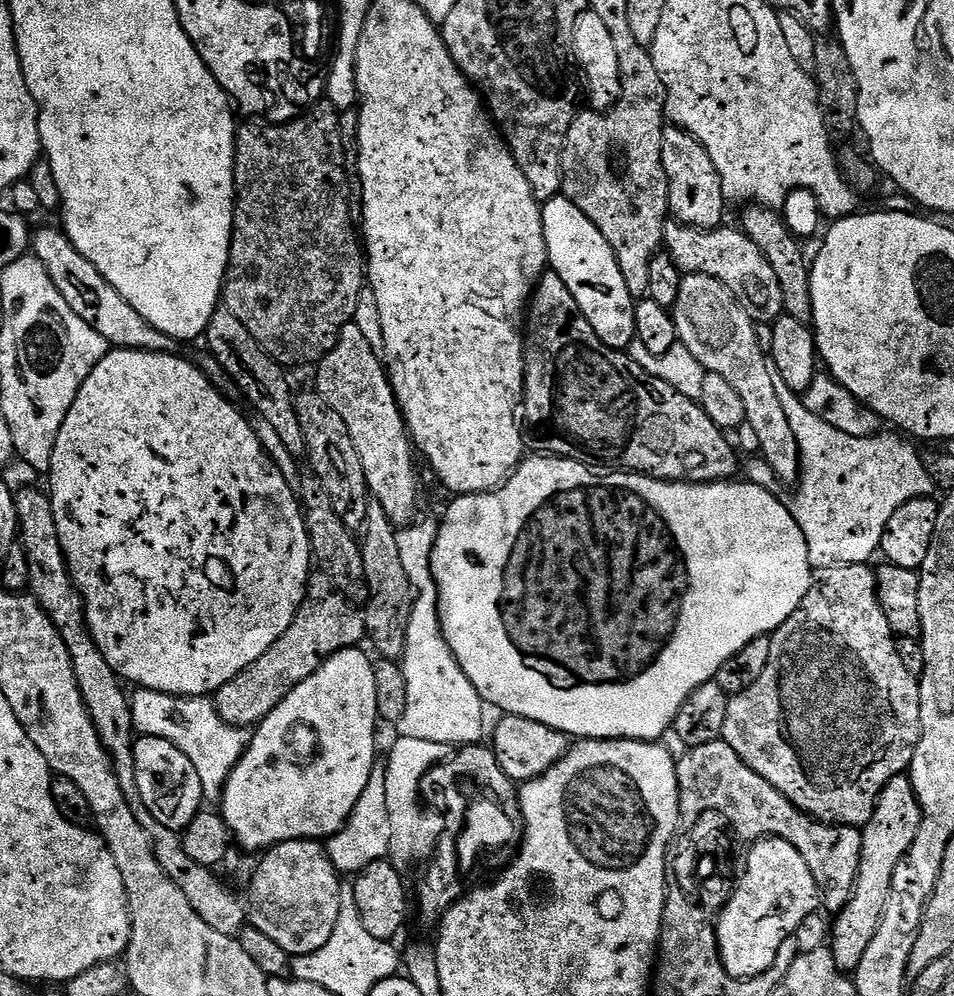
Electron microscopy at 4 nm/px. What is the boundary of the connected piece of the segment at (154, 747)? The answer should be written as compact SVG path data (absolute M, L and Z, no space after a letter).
M140 736L132 745L132 753L138 794L146 810L150 810L150 814L162 822L162 826L183 833L184 827L201 811L205 803L202 782L198 782L198 770L194 770L194 762L190 762L190 758L186 758L178 746L166 742L166 738L153 736Z

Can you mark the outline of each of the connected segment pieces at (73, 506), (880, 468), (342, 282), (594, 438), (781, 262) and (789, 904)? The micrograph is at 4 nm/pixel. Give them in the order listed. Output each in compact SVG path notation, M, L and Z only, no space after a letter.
M117 348L109 350L102 358L102 362L98 362L98 366L94 366L94 370L90 370L90 378L86 378L86 382L82 382L82 390L78 390L78 398L74 398L74 406L70 406L70 410L66 414L66 422L62 422L62 430L58 430L58 438L54 442L50 495L54 510L54 522L58 526L58 538L62 542L62 550L68 563L68 573L72 576L72 581L76 583L80 597L84 599L84 621L88 624L88 632L94 638L98 650L102 650L102 658L106 658L106 662L110 662L110 666L121 681L127 682L129 685L132 683L132 686L136 688L158 690L162 694L171 696L211 697L219 688L226 686L226 682L238 678L238 674L242 674L242 670L246 670L246 666L258 662L258 658L262 658L262 654L266 654L266 650L270 650L270 646L274 646L274 642L278 642L278 638L282 638L282 634L286 634L290 622L294 622L294 614L298 614L298 610L302 606L305 592L308 591L308 577L313 571L314 561L312 559L312 543L308 537L308 527L304 521L304 510L300 506L297 489L293 485L292 488L288 485L288 480L284 477L285 469L274 466L274 462L264 451L262 442L256 437L253 421L251 419L248 421L228 399L229 397L225 393L217 390L204 377L204 371L199 366L193 361L191 364L190 361L183 360L180 354Z
M818 372L815 375L811 386L803 393L802 399L797 393L792 392L789 386L786 386L785 379L780 376L776 376L776 389L778 390L778 398L782 402L782 410L786 414L786 419L790 421L790 426L794 430L794 438L798 438L798 446L800 447L800 478L798 487L795 489L795 491L797 490L796 497L790 500L790 511L806 538L806 550L808 551L808 557L810 558L813 569L839 568L843 564L868 564L871 561L871 556L874 554L877 555L880 552L882 530L886 530L886 522L890 522L890 517L893 516L894 510L898 510L898 506L906 506L906 502L910 502L911 500L917 500L923 496L931 497L933 495L934 485L924 465L924 456L921 453L916 453L915 446L917 447L917 445L909 442L903 435L874 436L884 426L883 420L880 419L880 416L876 412L870 410L860 400L854 398L844 386L833 379L827 372Z
M320 102L309 107L295 120L287 120L284 124L269 124L267 122L244 122L236 129L236 209L234 210L234 226L232 227L232 245L228 259L228 273L224 275L224 290L222 293L223 307L274 358L279 364L311 364L316 366L324 356L334 350L340 332L347 324L353 323L358 310L358 298L366 286L366 256L358 239L358 228L352 225L352 204L347 176L344 173L344 150L342 134L339 133L339 118L341 113L328 102Z
M545 271L536 284L536 290L532 293L530 307L526 312L526 331L524 332L524 403L522 405L522 416L526 421L526 444L533 453L547 454L549 456L560 456L563 460L576 460L580 464L597 466L601 464L604 470L627 470L638 472L642 476L652 476L656 480L677 480L680 484L715 484L717 482L728 482L733 479L741 467L742 460L734 447L733 441L726 437L725 429L720 428L714 422L710 422L707 414L700 409L697 401L686 398L674 386L662 382L662 378L654 378L638 362L634 362L627 351L619 348L608 348L594 334L594 326L586 322L578 302L574 302L574 294L566 287L566 282L558 278L554 271Z
M763 206L753 207L744 217L738 221L739 227L762 250L766 262L774 269L774 275L778 277L778 286L782 286L782 302L784 303L784 315L796 318L800 322L811 325L812 299L810 298L810 278L812 269L809 257L804 257L800 249L801 241L792 235L788 225L784 223L783 215L769 210Z
M775 838L755 841L748 852L748 861L744 864L744 873L740 881L735 881L731 895L715 919L716 945L720 951L722 966L731 976L739 980L749 980L774 966L778 948L786 938L795 936L798 926L802 926L805 918L810 918L821 907L820 891L814 882L814 874L810 874L810 866L806 866L806 858L798 854L790 842Z

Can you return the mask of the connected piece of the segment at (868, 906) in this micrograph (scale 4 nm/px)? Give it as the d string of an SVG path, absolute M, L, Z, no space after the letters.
M911 775L890 778L890 782L886 782L878 798L870 822L862 829L864 834L862 858L850 902L846 902L844 909L835 913L830 924L830 947L834 954L834 962L841 972L855 973L858 962L862 962L866 954L866 946L870 946L874 934L878 934L880 919L886 910L886 902L890 898L894 870L910 850L923 817L924 815L920 813L920 803L916 800Z

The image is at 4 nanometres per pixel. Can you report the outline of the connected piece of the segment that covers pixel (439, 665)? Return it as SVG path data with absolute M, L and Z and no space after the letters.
M422 518L408 524L407 527L401 527L396 533L398 559L406 570L406 578L410 578L410 586L414 595L410 610L410 626L406 626L406 646L402 657L402 667L406 678L406 714L402 714L402 718L394 725L394 728L400 736L422 738L422 742L438 742L449 746L480 744L483 741L483 736L484 739L486 736L486 728L484 732L484 711L486 711L484 699L478 694L474 682L470 682L470 678L466 678L462 666L458 666L440 625L440 595L432 573L432 555L439 533L440 530L435 519L432 521L422 520Z

